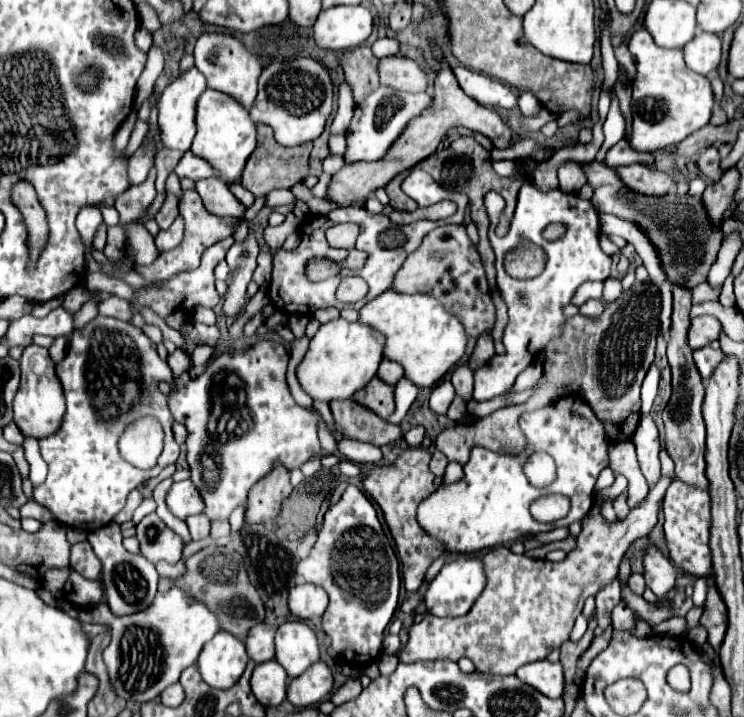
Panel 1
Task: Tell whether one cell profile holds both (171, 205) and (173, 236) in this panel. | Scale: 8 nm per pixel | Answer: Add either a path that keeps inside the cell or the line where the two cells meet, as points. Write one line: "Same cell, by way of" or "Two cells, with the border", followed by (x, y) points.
Two cells, with the border (162, 231), (167, 231), (170, 228), (170, 226), (172, 226), (172, 224), (175, 222), (177, 215), (179, 215)

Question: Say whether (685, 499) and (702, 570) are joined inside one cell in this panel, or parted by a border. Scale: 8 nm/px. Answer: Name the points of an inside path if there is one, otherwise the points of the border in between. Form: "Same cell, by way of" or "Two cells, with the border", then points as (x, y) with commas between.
Same cell, by way of (680, 507), (690, 545), (699, 549)

